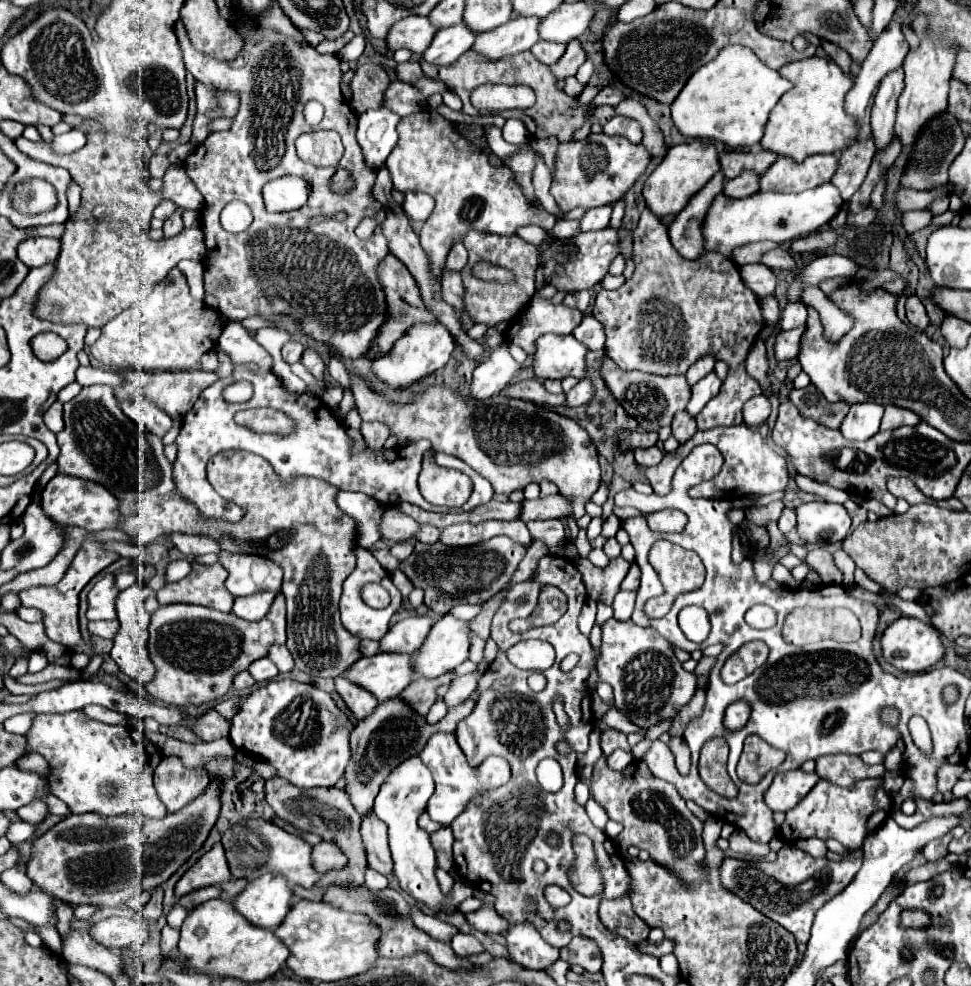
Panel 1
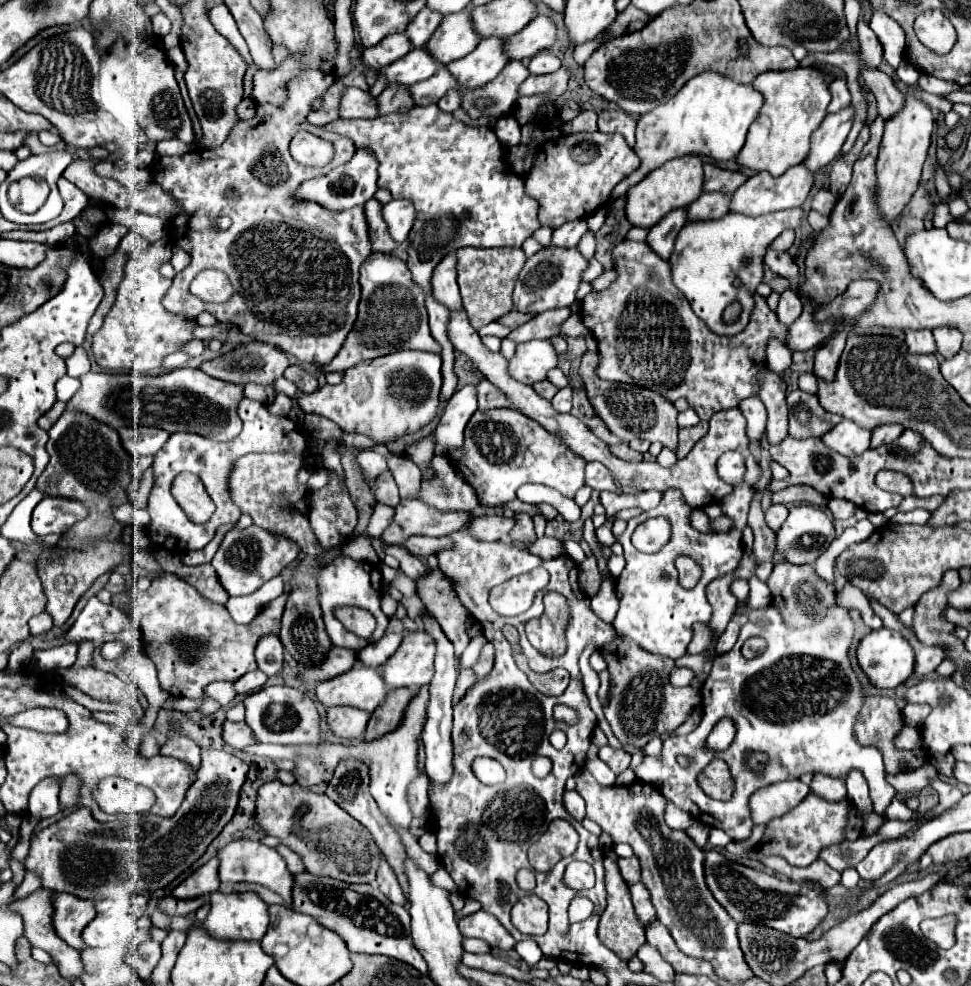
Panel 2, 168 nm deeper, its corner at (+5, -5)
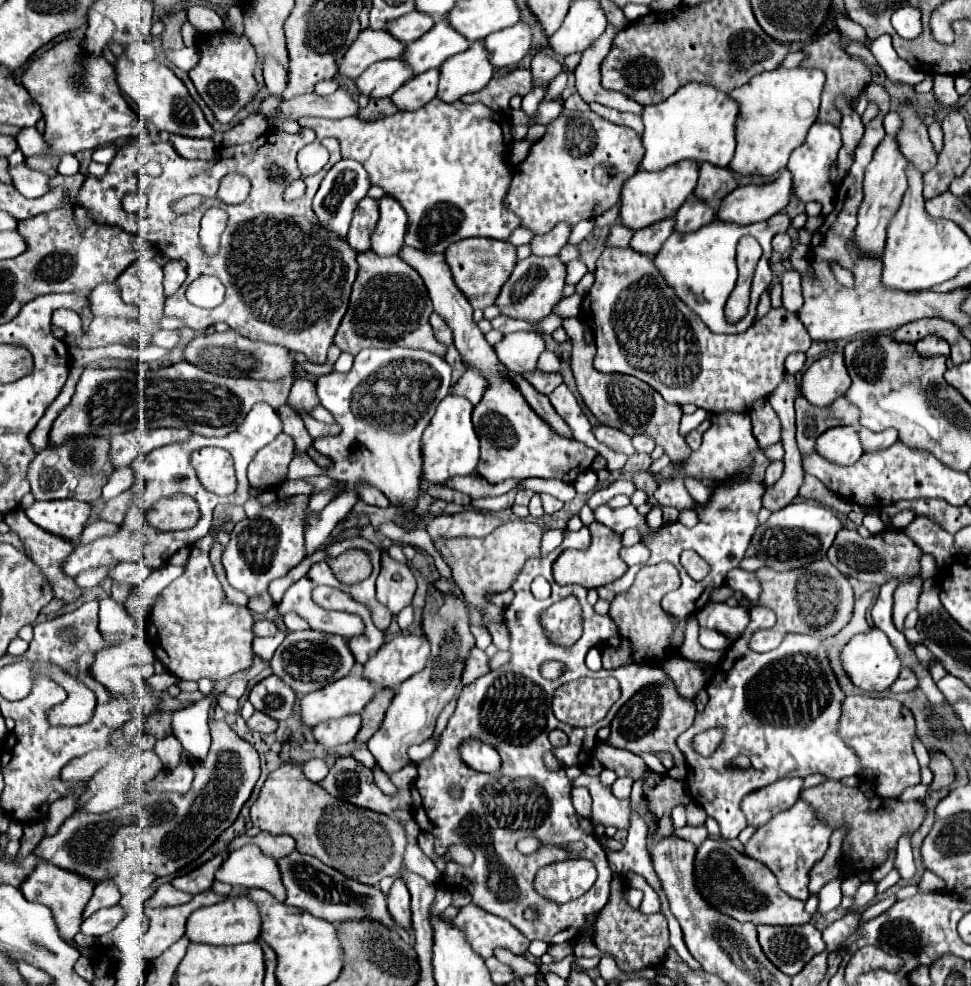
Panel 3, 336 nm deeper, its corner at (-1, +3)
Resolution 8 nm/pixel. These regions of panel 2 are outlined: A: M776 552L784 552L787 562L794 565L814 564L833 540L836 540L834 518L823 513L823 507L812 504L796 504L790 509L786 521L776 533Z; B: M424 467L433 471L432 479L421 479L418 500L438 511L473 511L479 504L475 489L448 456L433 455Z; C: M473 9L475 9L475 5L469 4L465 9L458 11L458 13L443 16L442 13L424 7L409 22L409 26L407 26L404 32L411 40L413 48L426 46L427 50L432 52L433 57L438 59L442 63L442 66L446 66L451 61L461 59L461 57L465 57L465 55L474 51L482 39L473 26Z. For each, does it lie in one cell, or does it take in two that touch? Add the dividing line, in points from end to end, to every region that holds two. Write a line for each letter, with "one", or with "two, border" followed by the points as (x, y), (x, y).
A: one
B: one
C: two, border (444, 16), (425, 43), (426, 45)

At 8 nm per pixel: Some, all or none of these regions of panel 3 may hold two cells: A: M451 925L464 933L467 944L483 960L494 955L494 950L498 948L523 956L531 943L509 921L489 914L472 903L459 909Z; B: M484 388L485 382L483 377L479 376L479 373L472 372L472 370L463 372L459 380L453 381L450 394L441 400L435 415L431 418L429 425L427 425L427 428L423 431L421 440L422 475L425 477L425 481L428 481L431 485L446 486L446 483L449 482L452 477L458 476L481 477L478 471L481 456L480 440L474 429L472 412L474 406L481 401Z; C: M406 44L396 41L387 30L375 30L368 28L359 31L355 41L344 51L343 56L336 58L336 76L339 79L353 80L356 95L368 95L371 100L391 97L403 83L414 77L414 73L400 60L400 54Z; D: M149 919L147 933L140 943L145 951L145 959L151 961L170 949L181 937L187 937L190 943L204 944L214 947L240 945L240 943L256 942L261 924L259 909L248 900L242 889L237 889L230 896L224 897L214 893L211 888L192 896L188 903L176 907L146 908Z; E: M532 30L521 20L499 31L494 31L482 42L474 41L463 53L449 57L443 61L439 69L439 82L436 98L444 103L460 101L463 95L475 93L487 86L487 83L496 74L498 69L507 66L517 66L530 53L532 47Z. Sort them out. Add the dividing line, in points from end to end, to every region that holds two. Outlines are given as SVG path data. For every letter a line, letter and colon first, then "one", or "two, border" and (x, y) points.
A: one
B: two, border (450, 394), (463, 396), (473, 406)
C: two, border (399, 58), (374, 62), (352, 79)
D: two, border (226, 897), (221, 902), (197, 908), (185, 921), (184, 935)
E: two, border (482, 42), (487, 59), (496, 71)

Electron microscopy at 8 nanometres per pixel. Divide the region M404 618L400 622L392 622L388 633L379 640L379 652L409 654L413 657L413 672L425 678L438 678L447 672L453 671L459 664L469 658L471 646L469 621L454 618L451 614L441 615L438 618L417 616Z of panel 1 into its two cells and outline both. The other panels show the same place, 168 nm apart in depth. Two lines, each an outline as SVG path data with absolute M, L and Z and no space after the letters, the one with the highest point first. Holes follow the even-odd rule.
M413 613L411 617L400 622L396 622L397 619L392 622L388 633L379 640L379 652L411 655L421 648L436 618L428 615L417 616Z
M447 613L446 615L438 616L421 648L414 652L414 654L411 654L415 675L428 679L438 678L447 672L453 671L459 664L465 662L469 658L468 651L471 646L470 633L471 627L469 626L469 621L458 620Z

